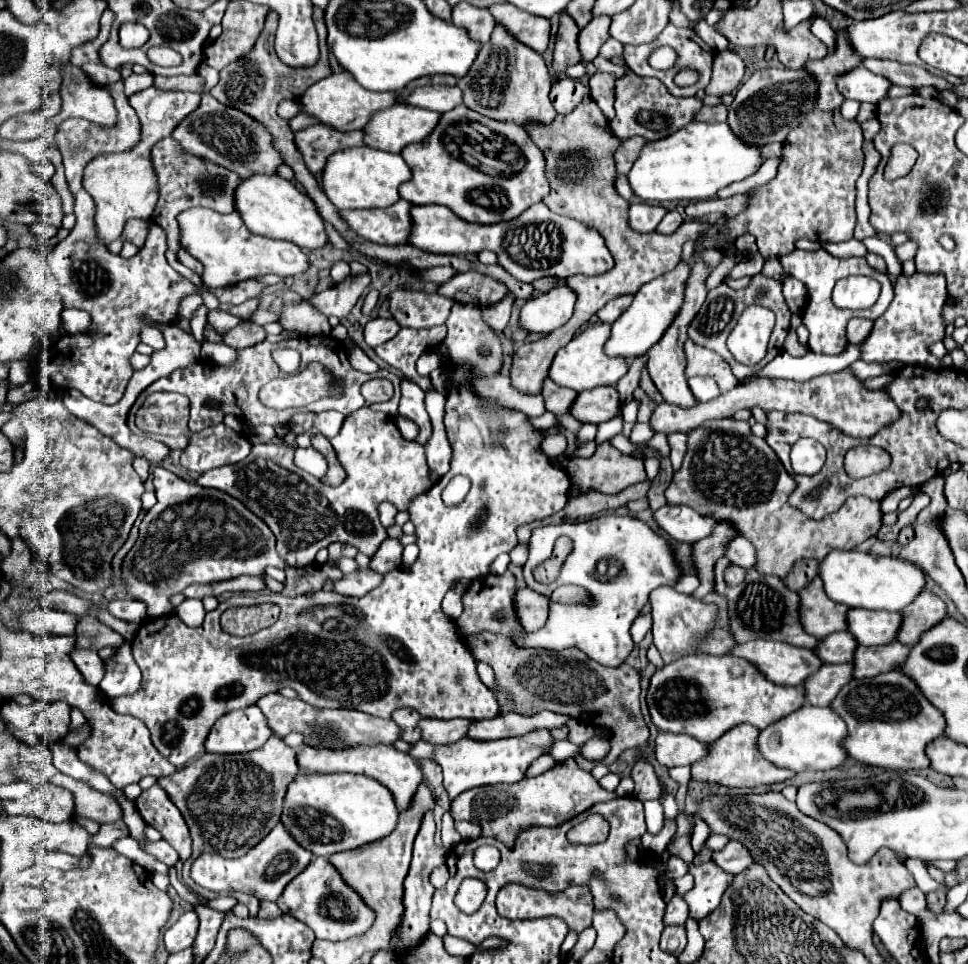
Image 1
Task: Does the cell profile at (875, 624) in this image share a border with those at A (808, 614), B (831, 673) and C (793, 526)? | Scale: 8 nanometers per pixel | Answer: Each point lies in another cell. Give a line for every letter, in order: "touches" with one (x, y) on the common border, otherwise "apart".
A: touches (845, 619)
B: apart
C: apart

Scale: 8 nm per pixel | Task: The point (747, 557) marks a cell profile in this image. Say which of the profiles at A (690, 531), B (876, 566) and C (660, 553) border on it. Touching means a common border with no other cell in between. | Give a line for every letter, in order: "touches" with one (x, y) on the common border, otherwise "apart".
A: apart
B: apart
C: apart

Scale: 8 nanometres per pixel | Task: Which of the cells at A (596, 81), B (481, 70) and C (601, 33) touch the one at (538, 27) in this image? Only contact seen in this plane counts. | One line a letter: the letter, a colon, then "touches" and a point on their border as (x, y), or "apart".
A: apart
B: touches (518, 40)
C: apart

